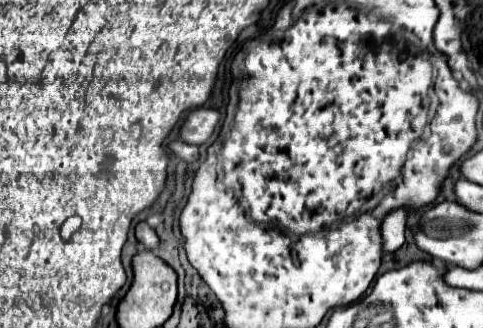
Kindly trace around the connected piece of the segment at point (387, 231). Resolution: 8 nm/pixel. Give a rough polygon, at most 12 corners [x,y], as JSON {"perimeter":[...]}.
{"perimeter":[[397,209],[383,221],[387,253],[405,241],[405,211]]}

